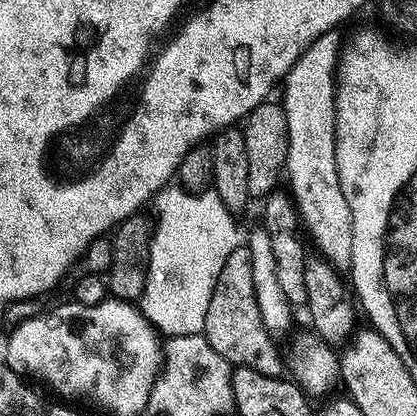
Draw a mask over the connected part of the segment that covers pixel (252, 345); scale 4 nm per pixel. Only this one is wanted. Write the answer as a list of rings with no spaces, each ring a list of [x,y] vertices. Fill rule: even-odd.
[[[238,247],[230,251],[226,264],[214,283],[214,295],[210,295],[210,308],[206,311],[204,337],[214,351],[222,355],[233,367],[250,367],[262,375],[281,376],[282,353],[276,350],[273,334],[262,323],[262,311],[258,311],[258,299],[254,299],[254,279],[250,271],[250,251]]]

